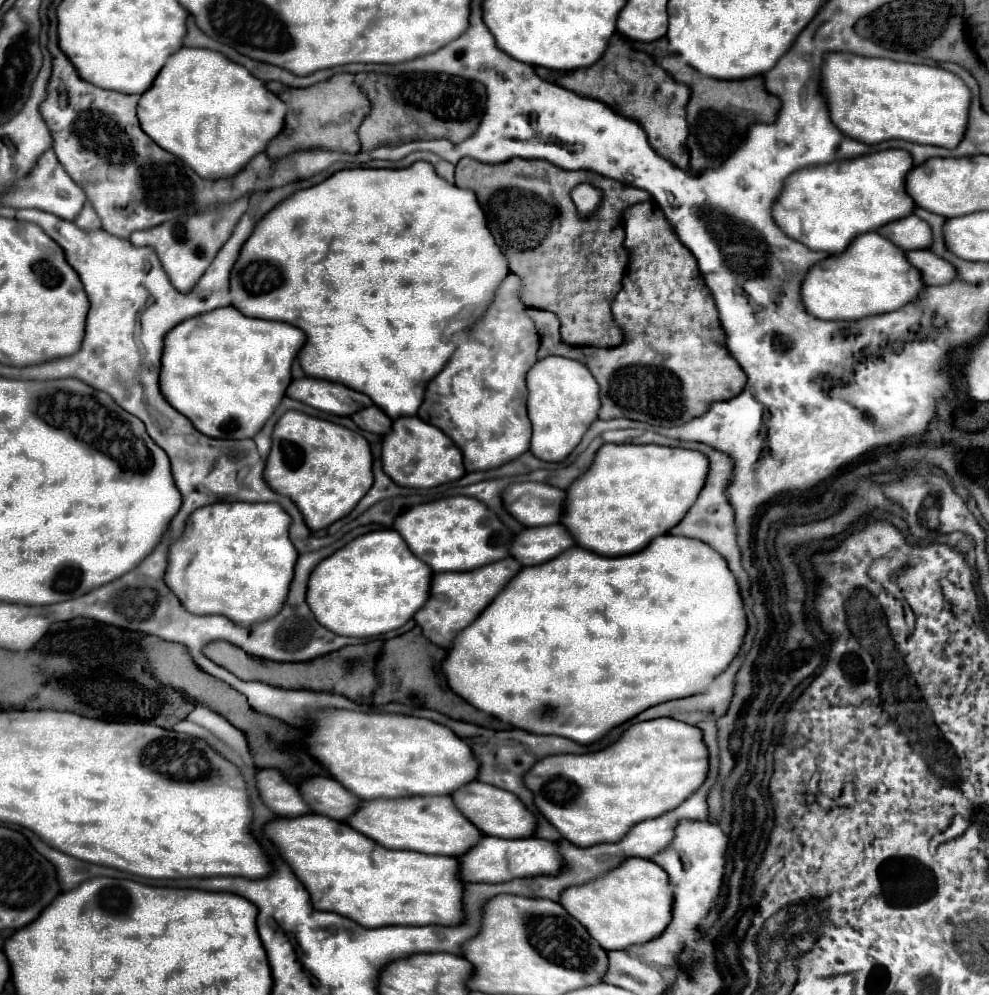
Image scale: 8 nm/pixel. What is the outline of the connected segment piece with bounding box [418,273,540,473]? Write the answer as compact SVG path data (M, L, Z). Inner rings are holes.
M510 273L500 285L494 305L490 305L484 317L474 325L474 329L458 337L458 349L454 357L450 359L450 363L446 363L446 369L442 369L442 373L438 373L438 377L434 377L434 381L428 385L424 403L418 411L418 417L422 421L442 429L458 445L464 455L464 467L468 473L502 467L530 449L532 423L526 411L526 373L538 361L540 337L536 323L526 313L528 307L524 305L520 291L522 279Z

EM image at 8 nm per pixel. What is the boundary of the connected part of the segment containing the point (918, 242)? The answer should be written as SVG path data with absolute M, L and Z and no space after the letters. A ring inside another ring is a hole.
M906 217L906 221L898 221L898 225L886 225L882 235L900 245L904 251L930 249L932 245L932 229L920 217Z

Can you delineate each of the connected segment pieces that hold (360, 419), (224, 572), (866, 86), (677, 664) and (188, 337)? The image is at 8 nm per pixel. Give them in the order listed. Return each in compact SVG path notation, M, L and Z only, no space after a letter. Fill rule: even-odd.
M368 407L368 409L362 409L362 413L354 413L352 421L360 429L376 435L386 435L392 431L392 419L386 417L386 413L382 413L382 409L378 407Z
M218 503L198 511L188 521L184 535L170 547L166 585L182 601L186 611L194 615L224 615L240 627L250 627L266 621L282 611L298 551L290 541L292 517L278 503Z
M828 53L822 67L822 85L834 125L866 145L904 139L956 149L968 129L970 89L958 75L942 67Z
M662 535L656 537L644 551L624 557L602 557L588 549L574 547L562 553L562 557L556 557L554 561L548 561L546 565L536 567L524 567L514 581L486 607L486 613L470 625L470 629L464 629L458 633L454 641L454 649L450 649L442 669L448 679L448 685L454 693L458 693L462 699L466 699L476 709L494 715L502 719L504 723L510 723L518 729L524 729L528 733L538 735L560 735L566 739L572 739L582 745L590 745L604 735L608 735L614 727L620 723L636 717L648 707L654 707L658 703L666 703L672 699L684 699L698 693L704 693L710 683L734 661L734 657L740 653L744 645L744 635L748 629L748 619L744 611L744 599L738 587L738 581L734 573L728 569L726 559L714 551L710 545L690 539L690 537L676 537L676 535Z
M222 307L186 319L166 335L160 377L162 393L174 409L184 413L194 427L200 429L200 433L214 439L252 439L286 395L286 389L292 383L292 363L304 347L304 341L306 337L302 329L294 325L246 317L236 307Z

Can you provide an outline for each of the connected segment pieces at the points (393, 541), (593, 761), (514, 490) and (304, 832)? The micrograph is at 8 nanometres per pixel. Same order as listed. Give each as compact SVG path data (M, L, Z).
M394 529L370 531L332 557L320 561L310 575L306 601L320 625L344 637L378 637L396 631L414 619L414 613L430 597L430 567L410 553L406 541Z
M658 717L632 725L614 745L586 755L550 755L538 761L526 775L526 787L534 793L534 803L542 815L578 847L618 843L636 823L660 817L686 801L708 777L708 749L702 731L694 725Z
M514 483L504 495L504 507L526 527L554 525L560 521L566 491L548 483Z
M312 813L310 817L296 817L294 821L286 821L286 819L276 819L272 823L266 825L266 835L268 839L280 849L280 855L286 859L286 863L294 869L294 873L298 873L298 879L310 889L310 897L312 897L312 905L316 909L322 911L334 911L338 915L350 917L352 921L358 921L362 927L382 927L382 925L446 925L446 927L454 927L460 925L466 919L464 907L462 907L462 899L464 899L464 881L460 879L460 865L458 859L454 857L430 857L424 853L416 853L416 851L396 851L396 849L386 849L380 843L372 841L370 837L358 833L356 829L352 829L346 823L338 823L330 817L324 815L316 815Z

